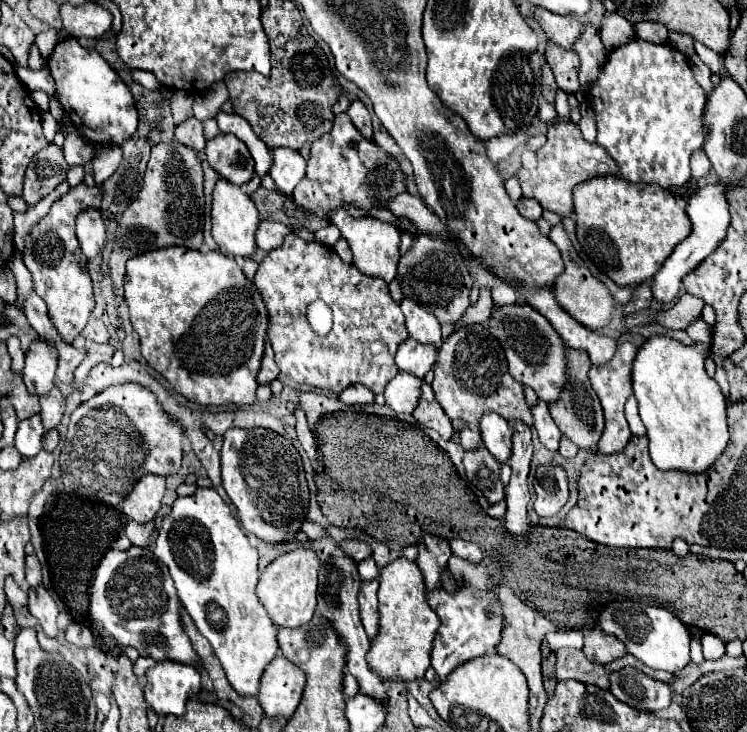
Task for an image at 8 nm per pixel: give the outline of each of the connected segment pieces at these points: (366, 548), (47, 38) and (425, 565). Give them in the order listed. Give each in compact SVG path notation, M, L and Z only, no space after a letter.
M343 540L343 542L337 542L337 546L343 552L347 552L349 556L353 556L357 562L361 562L361 560L365 560L365 558L369 558L373 554L371 546L367 542L363 542L363 540L349 540L349 542Z
M45 30L45 32L35 36L35 46L39 48L41 56L45 58L45 56L49 56L53 52L57 40L59 40L59 32L57 30Z
M425 534L419 542L417 542L417 548L419 548L419 554L417 554L417 560L415 564L421 568L421 574L423 574L423 582L429 590L433 588L439 588L441 582L441 572L443 568L447 566L447 560L451 558L451 546L449 546L449 540L445 538L439 538L439 536L431 536L431 534Z

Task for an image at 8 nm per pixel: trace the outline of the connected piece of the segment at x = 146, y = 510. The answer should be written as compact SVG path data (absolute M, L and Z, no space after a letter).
M147 474L123 500L123 514L135 522L149 522L155 518L165 494L165 478Z

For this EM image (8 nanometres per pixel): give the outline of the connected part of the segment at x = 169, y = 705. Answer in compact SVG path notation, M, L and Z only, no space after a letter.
M157 662L147 670L145 700L159 716L183 714L189 694L201 688L201 672L197 666L181 662Z

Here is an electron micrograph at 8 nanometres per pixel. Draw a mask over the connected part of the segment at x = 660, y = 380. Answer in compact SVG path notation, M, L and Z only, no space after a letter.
M653 334L645 340L645 344L639 348L635 356L631 370L633 394L639 402L639 414L647 428L651 460L659 470L677 468L683 472L705 472L705 468L709 468L723 454L729 442L729 430L725 420L727 400L723 398L719 384L705 372L703 362L707 354L709 350L703 344L685 346L683 342L665 334Z

